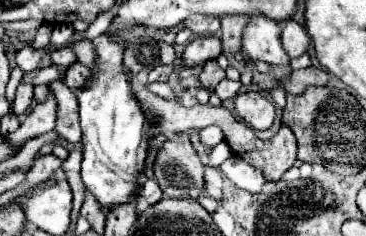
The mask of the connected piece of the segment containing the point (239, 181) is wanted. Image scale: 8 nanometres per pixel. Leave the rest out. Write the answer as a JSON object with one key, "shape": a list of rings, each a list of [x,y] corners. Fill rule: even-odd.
{"shape":[[[237,156],[227,158],[219,168],[237,188],[243,188],[247,192],[259,192],[265,184],[265,178],[261,178],[259,170],[253,170],[253,166],[241,162]]]}

